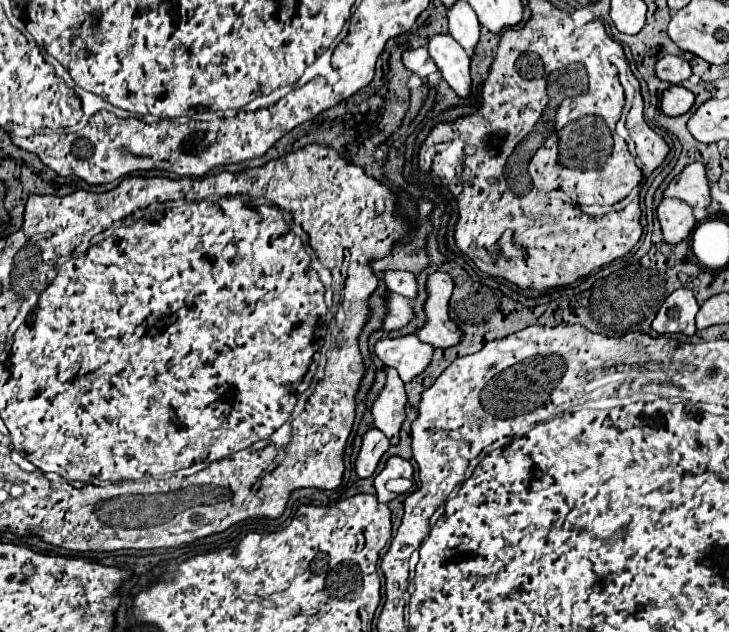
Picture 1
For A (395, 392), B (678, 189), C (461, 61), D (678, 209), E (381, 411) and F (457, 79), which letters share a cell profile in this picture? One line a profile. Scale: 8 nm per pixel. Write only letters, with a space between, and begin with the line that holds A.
A E
B
C F
D

